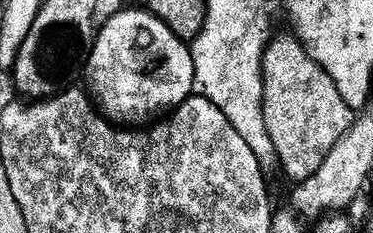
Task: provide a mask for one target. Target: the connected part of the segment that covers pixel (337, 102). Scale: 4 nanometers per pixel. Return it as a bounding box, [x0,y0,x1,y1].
[263,36,353,183]

